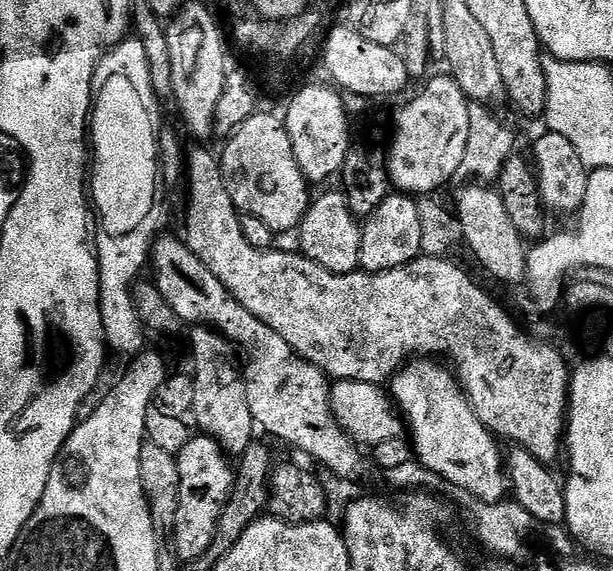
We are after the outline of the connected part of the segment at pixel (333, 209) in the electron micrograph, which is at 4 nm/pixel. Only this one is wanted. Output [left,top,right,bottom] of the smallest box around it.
[299,190,362,275]

